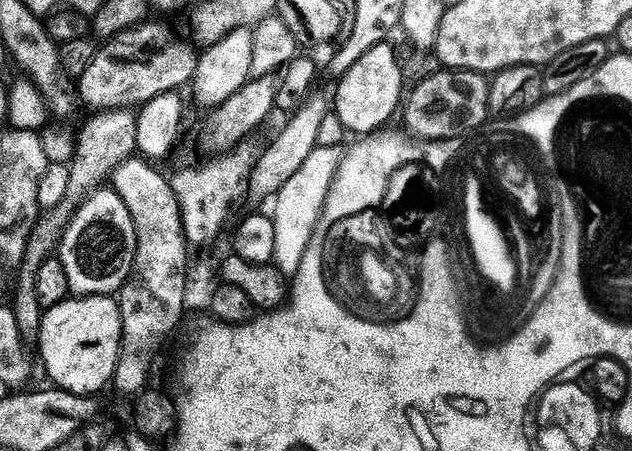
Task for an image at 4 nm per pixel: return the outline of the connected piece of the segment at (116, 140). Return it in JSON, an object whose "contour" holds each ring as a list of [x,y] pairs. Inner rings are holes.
{"contour":[[[131,108],[103,110],[94,113],[94,116],[78,134],[75,144],[75,155],[71,166],[71,178],[66,185],[66,194],[54,209],[40,217],[35,224],[30,242],[26,248],[24,263],[31,268],[38,268],[55,251],[60,243],[63,231],[71,221],[72,215],[83,202],[85,195],[96,189],[103,178],[108,179],[111,169],[123,161],[134,157],[138,151],[139,143],[139,120],[136,111]]]}

